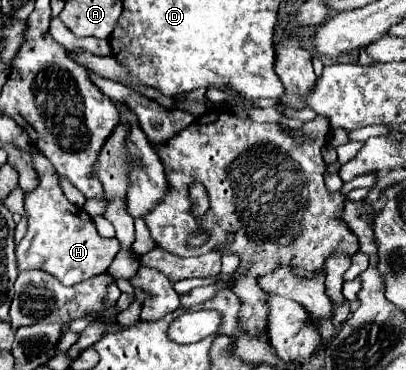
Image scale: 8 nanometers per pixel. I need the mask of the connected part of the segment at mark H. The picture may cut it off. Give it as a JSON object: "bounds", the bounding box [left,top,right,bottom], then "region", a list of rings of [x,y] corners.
{"bounds":[16,153,120,285],"region":[[[32,153],[32,163],[38,173],[38,187],[26,191],[24,195],[28,231],[16,245],[18,269],[44,269],[64,285],[78,285],[86,279],[106,273],[120,251],[120,241],[116,237],[100,237],[92,219],[82,209],[78,211],[78,207],[64,197],[58,173],[54,171],[50,159],[46,159],[42,153]]]}

